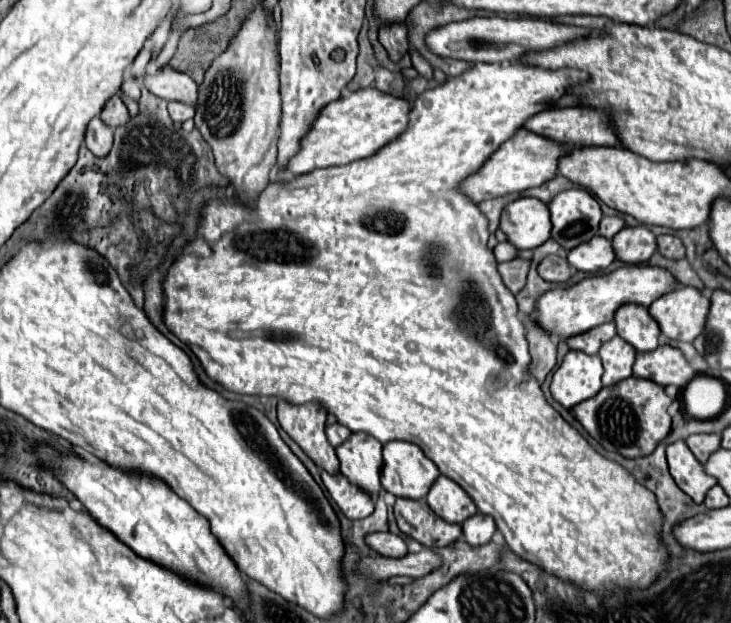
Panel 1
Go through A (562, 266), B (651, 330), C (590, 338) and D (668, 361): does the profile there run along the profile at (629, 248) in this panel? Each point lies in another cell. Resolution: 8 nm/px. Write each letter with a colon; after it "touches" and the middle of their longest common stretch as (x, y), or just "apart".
A: apart
B: apart
C: apart
D: apart

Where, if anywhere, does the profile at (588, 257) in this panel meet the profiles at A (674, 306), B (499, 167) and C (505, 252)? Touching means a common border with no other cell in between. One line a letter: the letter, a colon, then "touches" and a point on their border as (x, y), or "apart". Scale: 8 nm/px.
A: apart
B: apart
C: apart

